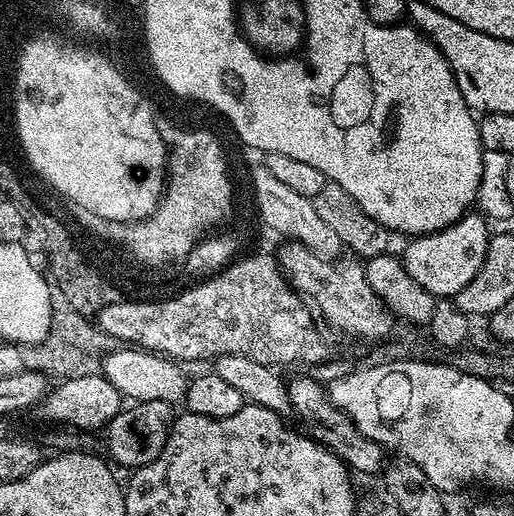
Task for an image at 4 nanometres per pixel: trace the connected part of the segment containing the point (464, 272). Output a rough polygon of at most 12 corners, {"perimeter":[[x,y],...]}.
{"perimeter":[[468,212],[401,253],[436,299],[454,299],[487,259],[488,219]]}

